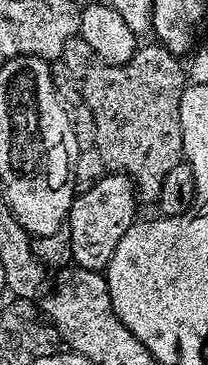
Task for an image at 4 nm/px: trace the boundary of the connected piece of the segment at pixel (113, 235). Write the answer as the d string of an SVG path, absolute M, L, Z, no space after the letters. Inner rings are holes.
M107 172L95 188L87 188L87 192L77 194L67 219L72 265L83 270L104 271L111 256L115 256L115 248L119 248L119 240L123 240L127 228L131 228L138 217L137 206L139 195L133 182L120 172Z

